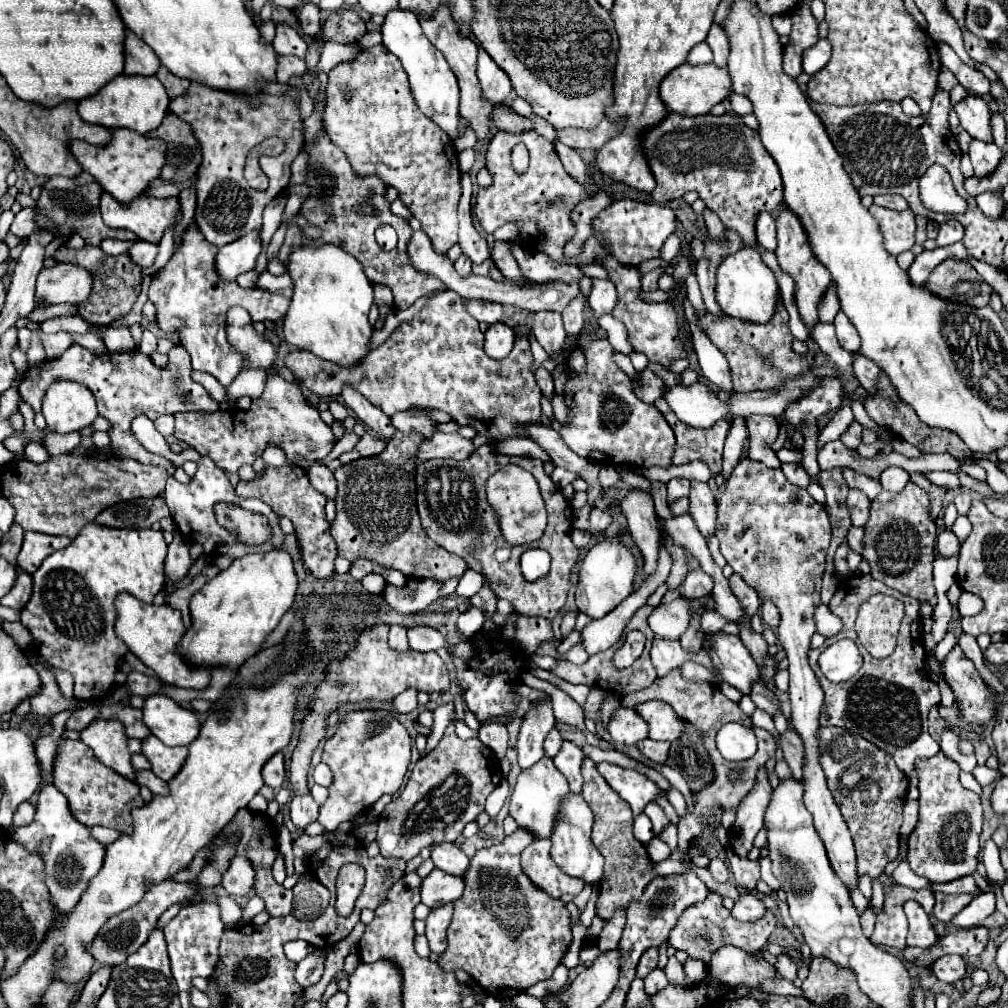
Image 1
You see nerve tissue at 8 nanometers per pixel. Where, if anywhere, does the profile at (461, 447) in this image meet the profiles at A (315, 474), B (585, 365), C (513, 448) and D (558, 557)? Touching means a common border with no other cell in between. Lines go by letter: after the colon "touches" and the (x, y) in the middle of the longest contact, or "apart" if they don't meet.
A: apart
B: apart
C: apart
D: touches (448, 457)

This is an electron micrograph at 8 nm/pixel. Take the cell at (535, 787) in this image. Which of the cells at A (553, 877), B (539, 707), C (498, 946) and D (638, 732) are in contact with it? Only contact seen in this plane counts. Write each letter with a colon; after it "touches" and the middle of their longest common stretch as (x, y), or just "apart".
A: touches (542, 837)
B: touches (534, 763)
C: touches (527, 829)
D: apart

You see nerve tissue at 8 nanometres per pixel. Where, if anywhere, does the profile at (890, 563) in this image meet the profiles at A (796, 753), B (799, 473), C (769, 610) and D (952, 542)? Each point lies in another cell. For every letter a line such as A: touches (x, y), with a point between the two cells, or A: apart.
A: apart
B: apart
C: apart
D: touches (936, 536)

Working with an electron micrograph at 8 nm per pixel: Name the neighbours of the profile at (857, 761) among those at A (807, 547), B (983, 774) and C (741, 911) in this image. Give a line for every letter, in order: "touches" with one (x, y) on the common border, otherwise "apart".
A: touches (835, 802)
B: apart
C: apart

